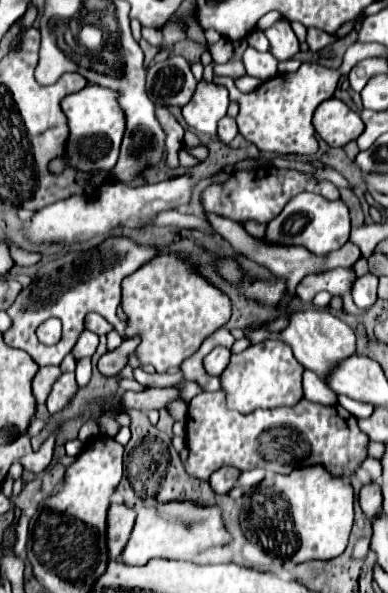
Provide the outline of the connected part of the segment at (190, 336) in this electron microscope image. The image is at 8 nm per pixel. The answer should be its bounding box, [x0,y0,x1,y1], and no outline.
[121,252,231,374]

